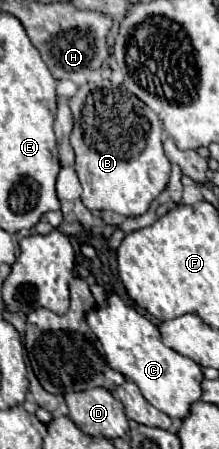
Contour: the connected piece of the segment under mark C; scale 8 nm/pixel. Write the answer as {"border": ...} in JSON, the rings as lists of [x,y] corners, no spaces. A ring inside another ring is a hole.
{"border":[[[110,291],[104,307],[96,305],[86,313],[86,323],[102,343],[108,365],[114,371],[122,373],[126,379],[134,381],[150,405],[172,419],[184,419],[188,415],[190,405],[202,395],[200,365],[190,357],[184,357],[166,347],[154,323],[150,323],[134,307],[126,305],[114,291]]]}

